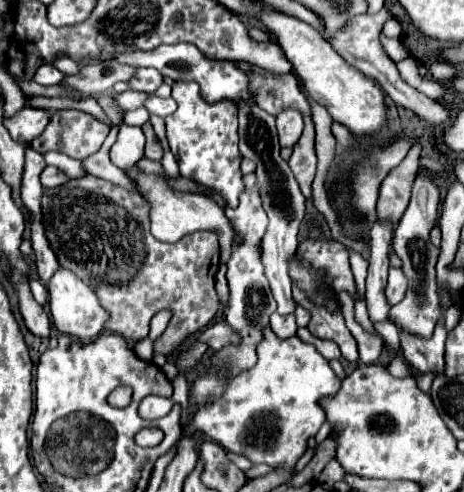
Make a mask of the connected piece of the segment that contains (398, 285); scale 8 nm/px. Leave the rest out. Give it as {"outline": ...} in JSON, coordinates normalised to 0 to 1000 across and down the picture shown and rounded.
{"outline":[[[838,543],[838,575],[830,583],[830,600],[838,620],[856,620],[860,612],[869,612],[877,591],[877,571],[873,571],[873,555],[864,555],[864,547]]]}

